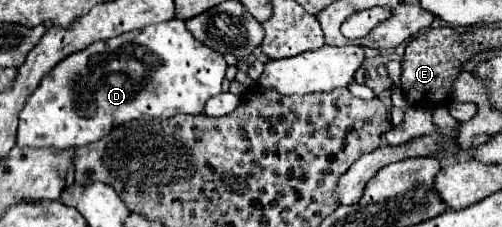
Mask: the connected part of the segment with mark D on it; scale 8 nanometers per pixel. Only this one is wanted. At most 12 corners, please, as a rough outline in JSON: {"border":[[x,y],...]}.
{"border":[[182,19],[96,41],[28,97],[18,147],[202,113],[226,61]]}

